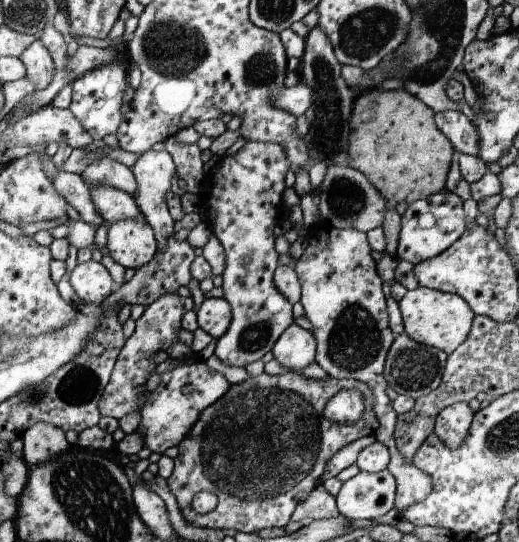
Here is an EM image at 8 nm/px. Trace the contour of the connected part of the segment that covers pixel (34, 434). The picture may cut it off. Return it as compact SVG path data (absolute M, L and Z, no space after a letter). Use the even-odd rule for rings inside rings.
M45 422L30 426L21 439L24 450L23 461L29 466L44 464L70 448L65 432L60 427Z

